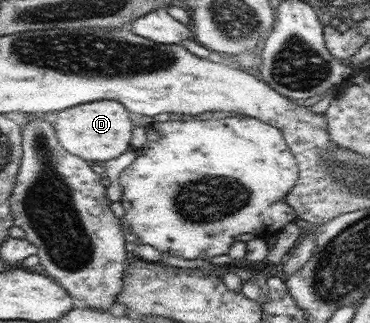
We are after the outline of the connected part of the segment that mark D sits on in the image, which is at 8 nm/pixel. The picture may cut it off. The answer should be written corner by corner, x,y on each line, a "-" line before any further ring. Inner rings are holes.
99,100
58,111
53,115
53,125
58,143
65,151
86,159
92,164
115,159
131,149
134,125
132,113
115,100

